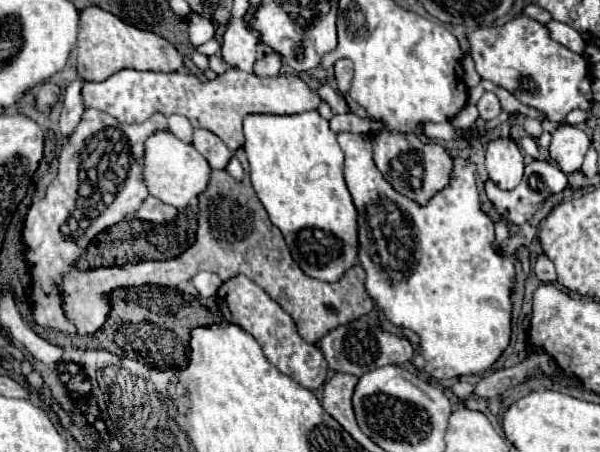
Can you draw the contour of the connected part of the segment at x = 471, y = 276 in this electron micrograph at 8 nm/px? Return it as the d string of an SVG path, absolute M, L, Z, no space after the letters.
M337 134L337 142L345 154L345 182L357 208L359 224L359 262L365 268L365 290L385 312L387 320L399 328L411 328L421 338L421 354L425 356L425 372L437 380L455 376L483 374L509 344L511 336L511 288L515 268L513 262L493 248L493 222L479 204L475 186L477 168L469 158L453 156L449 184L437 192L429 204L413 204L401 196L373 164L371 138L367 134Z

